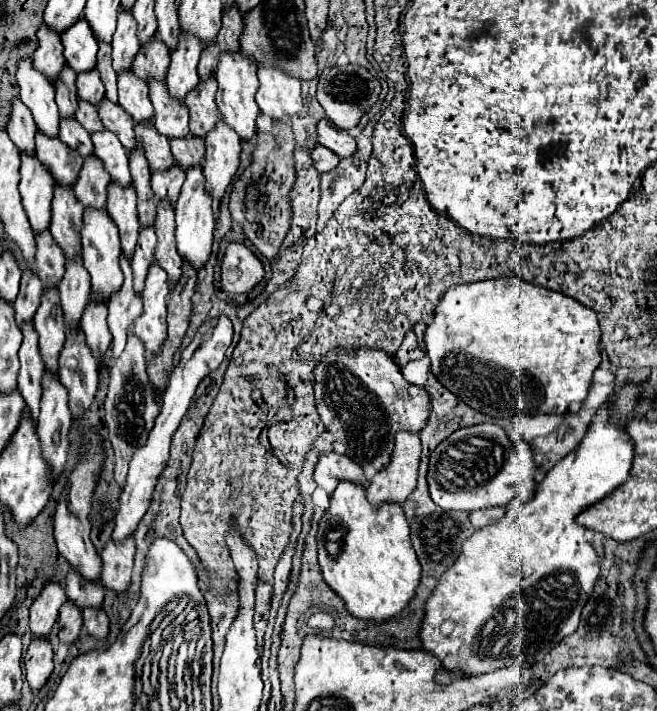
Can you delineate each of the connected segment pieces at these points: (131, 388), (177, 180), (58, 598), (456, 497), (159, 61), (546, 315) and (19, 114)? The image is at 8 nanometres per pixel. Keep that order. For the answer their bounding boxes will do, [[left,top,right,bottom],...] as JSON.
[[104,334,160,488],[152,164,184,206],[30,584,66,638],[428,424,536,512],[132,36,170,82],[424,276,600,418],[8,100,36,156]]

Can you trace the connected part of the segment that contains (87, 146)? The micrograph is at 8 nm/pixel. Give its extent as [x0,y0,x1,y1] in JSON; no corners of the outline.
[60,118,94,158]

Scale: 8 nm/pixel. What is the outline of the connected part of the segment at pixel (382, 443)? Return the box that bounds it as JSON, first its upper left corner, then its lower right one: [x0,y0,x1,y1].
[314,350,430,472]

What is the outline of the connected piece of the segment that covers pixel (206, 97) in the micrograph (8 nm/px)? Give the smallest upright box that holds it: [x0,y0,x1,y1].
[186,78,218,138]

